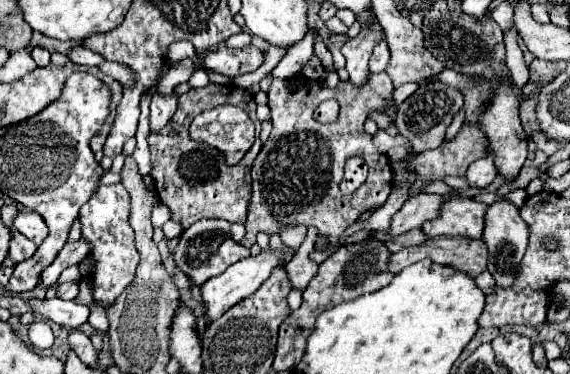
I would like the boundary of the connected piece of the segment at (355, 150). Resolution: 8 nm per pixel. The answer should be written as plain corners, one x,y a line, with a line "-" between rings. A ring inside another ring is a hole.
370,73
370,81
364,89
356,89
350,81
340,81
336,89
326,89
320,81
302,79
298,89
292,91
290,81
272,81
268,99
274,129
252,165
252,197
244,221
246,235
240,245
252,247
258,233
280,235
280,227
274,225
316,227
322,235
328,235
330,241
336,241
362,213
386,203
392,191
392,167
388,157
378,153
372,137
364,131
364,121
370,111
384,113
392,105
388,103
392,91
394,85
388,73
-
324,99
336,99
340,103
338,121
330,125
322,125
312,117
314,109
-
350,157
364,157
372,169
372,189
358,189
352,195
342,195
340,181
344,175
344,163

